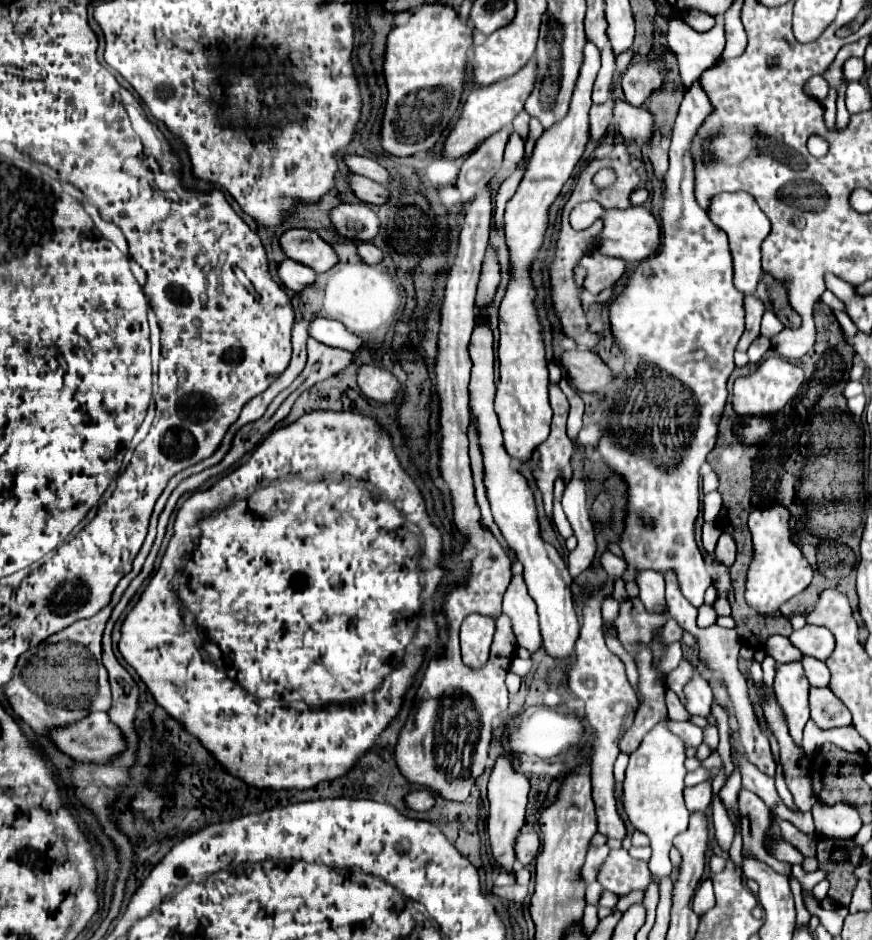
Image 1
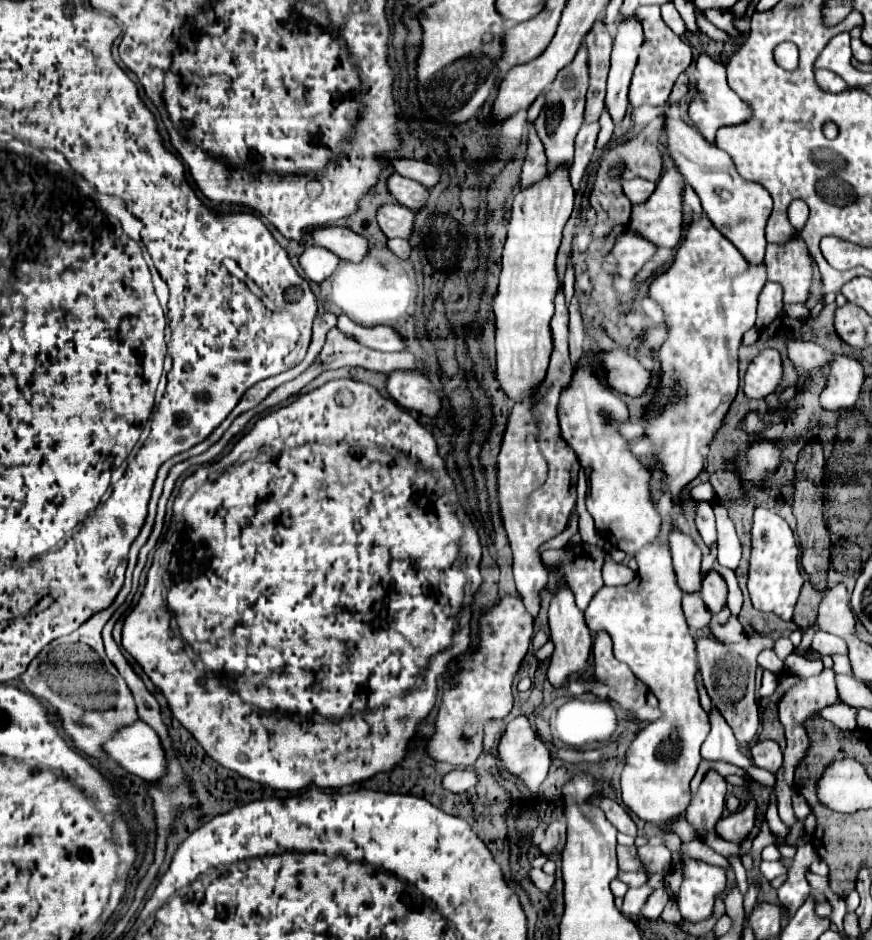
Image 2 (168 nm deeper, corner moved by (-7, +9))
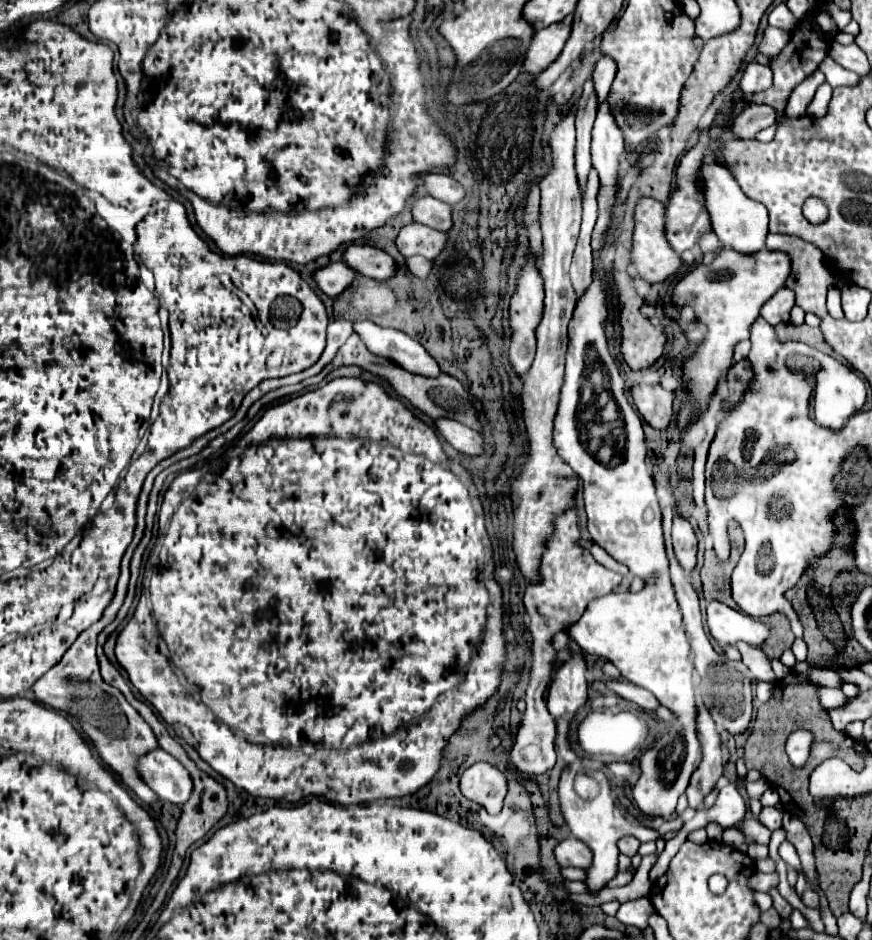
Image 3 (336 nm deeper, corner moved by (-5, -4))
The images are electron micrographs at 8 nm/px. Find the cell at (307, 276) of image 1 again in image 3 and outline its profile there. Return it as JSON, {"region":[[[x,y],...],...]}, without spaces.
{"region":[[[336,261],[336,263],[328,263],[326,267],[318,269],[312,273],[312,279],[316,281],[316,285],[320,287],[322,293],[326,293],[328,297],[338,297],[354,279],[354,271],[348,269],[346,263]]]}

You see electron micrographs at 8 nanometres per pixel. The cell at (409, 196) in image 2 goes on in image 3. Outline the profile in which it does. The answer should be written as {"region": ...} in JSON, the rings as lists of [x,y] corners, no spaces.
{"region":[[[420,197],[412,205],[414,221],[428,225],[432,229],[440,229],[440,231],[448,231],[452,227],[450,211],[452,211],[450,205],[438,201],[434,197]]]}

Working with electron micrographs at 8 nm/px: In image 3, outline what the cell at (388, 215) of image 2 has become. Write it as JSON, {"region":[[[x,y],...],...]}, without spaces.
{"region":[[[410,223],[400,229],[394,243],[404,257],[422,255],[426,259],[434,259],[446,245],[446,233],[420,223]]]}

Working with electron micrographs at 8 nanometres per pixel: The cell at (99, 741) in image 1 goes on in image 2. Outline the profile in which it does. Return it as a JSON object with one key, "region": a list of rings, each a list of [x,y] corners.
{"region":[[[142,720],[124,728],[106,744],[106,752],[124,770],[148,782],[158,782],[166,774],[166,752],[158,734]]]}

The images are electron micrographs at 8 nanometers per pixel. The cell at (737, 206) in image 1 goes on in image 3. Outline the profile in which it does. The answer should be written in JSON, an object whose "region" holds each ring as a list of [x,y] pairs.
{"region":[[[706,153],[704,161],[702,161],[702,169],[700,169],[700,189],[704,193],[704,201],[706,201],[706,209],[712,221],[712,231],[718,235],[718,239],[732,247],[738,253],[744,255],[752,255],[758,253],[760,249],[764,249],[764,239],[768,235],[768,211],[764,205],[748,199],[740,185],[736,183],[736,179],[732,177],[732,173],[720,165],[714,157],[714,153]]]}

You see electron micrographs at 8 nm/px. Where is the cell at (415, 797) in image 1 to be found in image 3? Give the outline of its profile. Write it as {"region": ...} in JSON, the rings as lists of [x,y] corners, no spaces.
{"region":[[[476,763],[462,773],[460,791],[466,799],[496,815],[500,813],[502,799],[506,795],[506,777],[490,763]]]}

